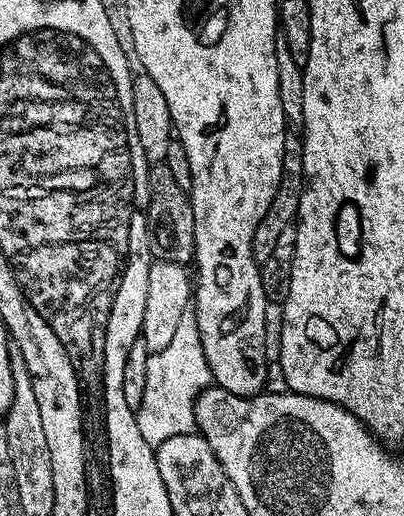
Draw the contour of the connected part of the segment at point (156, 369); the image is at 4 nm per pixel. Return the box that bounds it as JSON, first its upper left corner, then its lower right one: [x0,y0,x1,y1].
[135,308,212,448]

